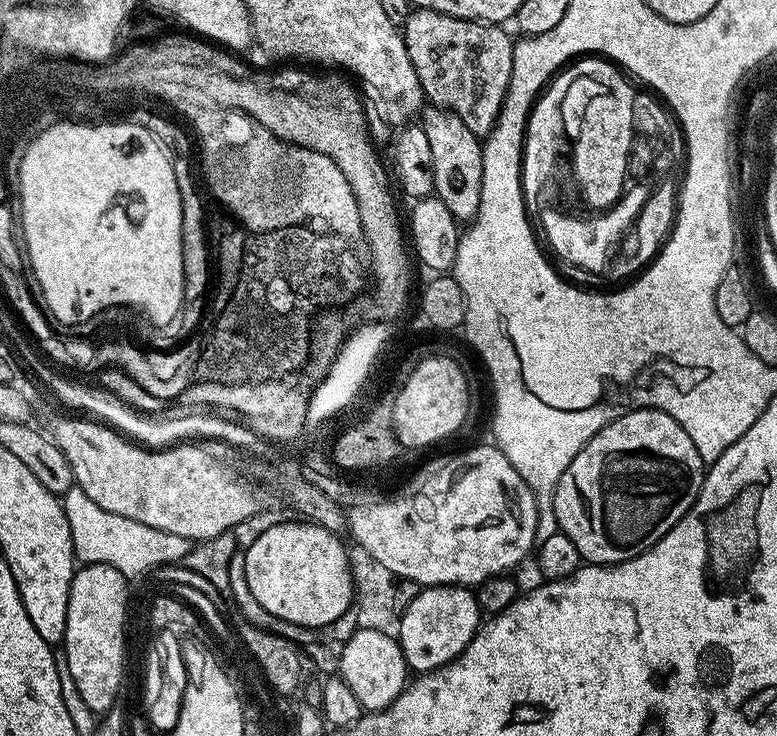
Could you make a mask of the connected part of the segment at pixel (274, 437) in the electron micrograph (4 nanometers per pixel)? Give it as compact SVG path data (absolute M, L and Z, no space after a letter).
M310 366L288 368L288 372L276 372L276 376L264 376L264 380L230 380L222 378L224 397L236 402L235 415L250 421L250 427L258 436L273 442L299 439L305 425L306 414L319 377Z

